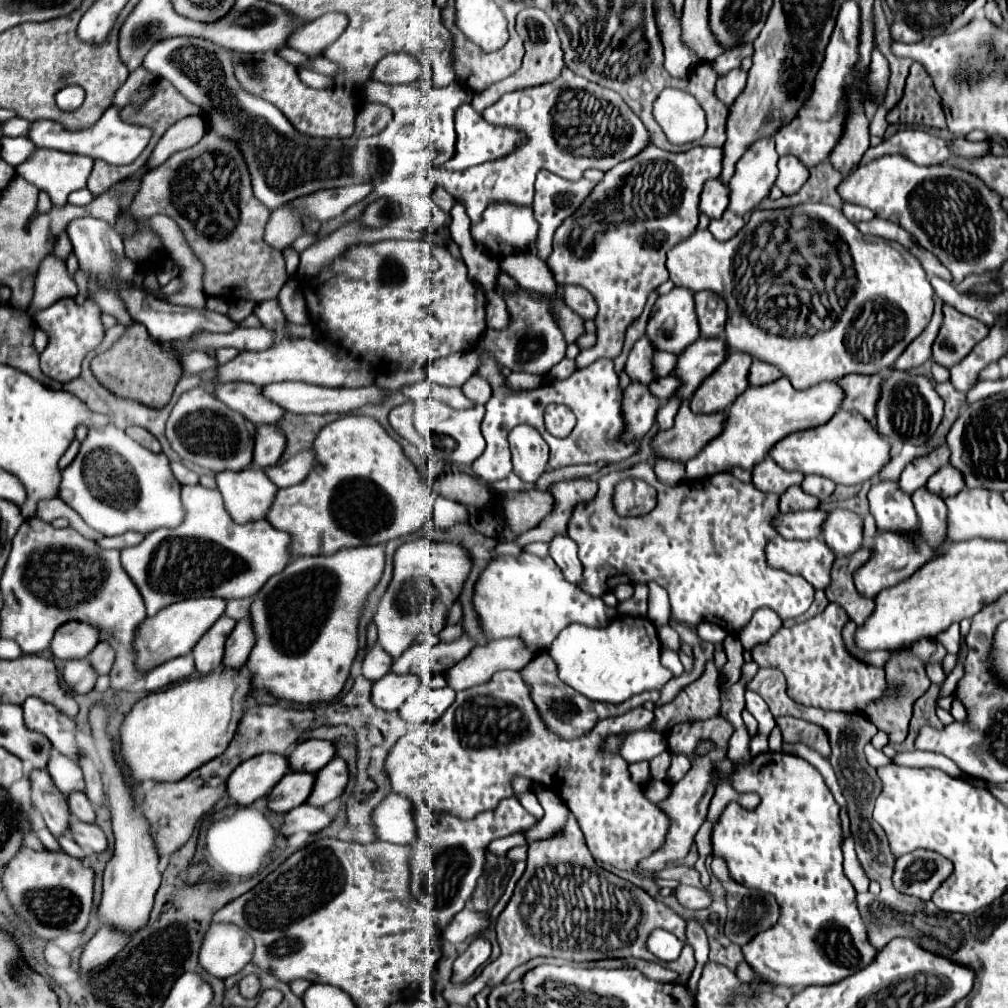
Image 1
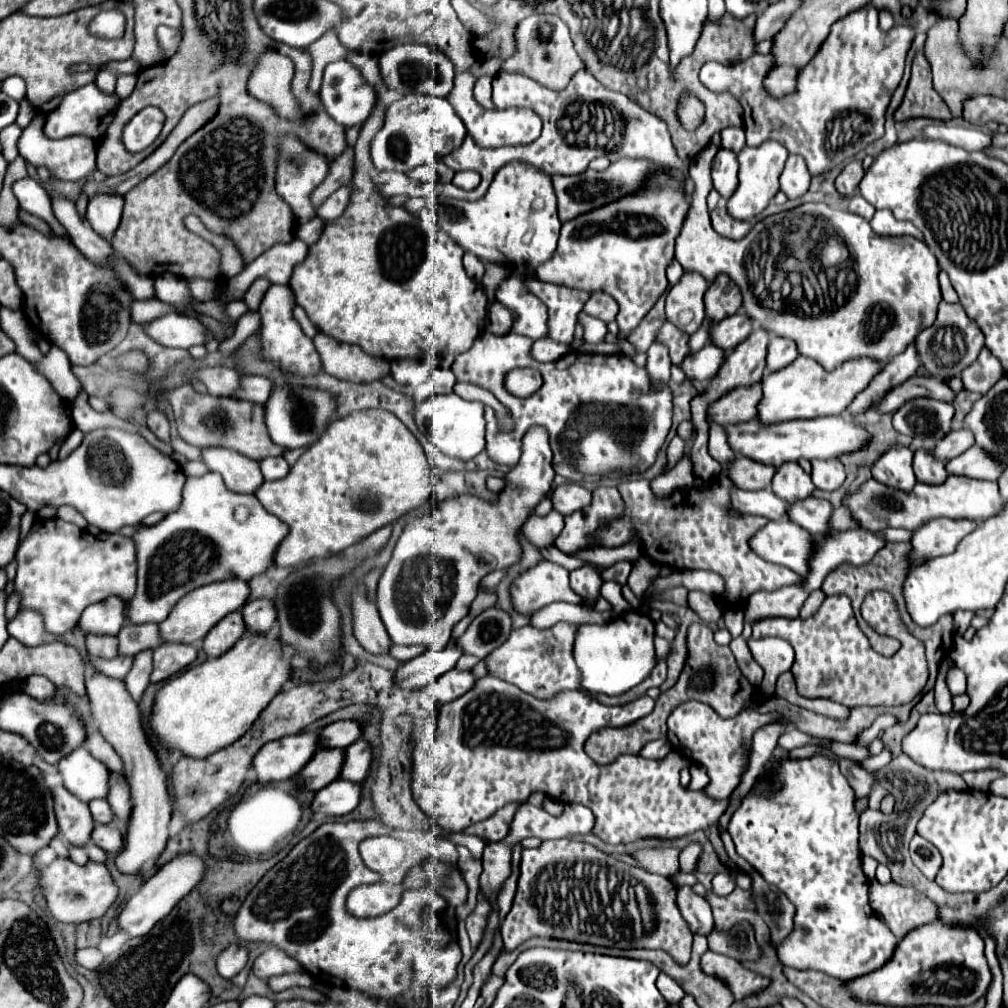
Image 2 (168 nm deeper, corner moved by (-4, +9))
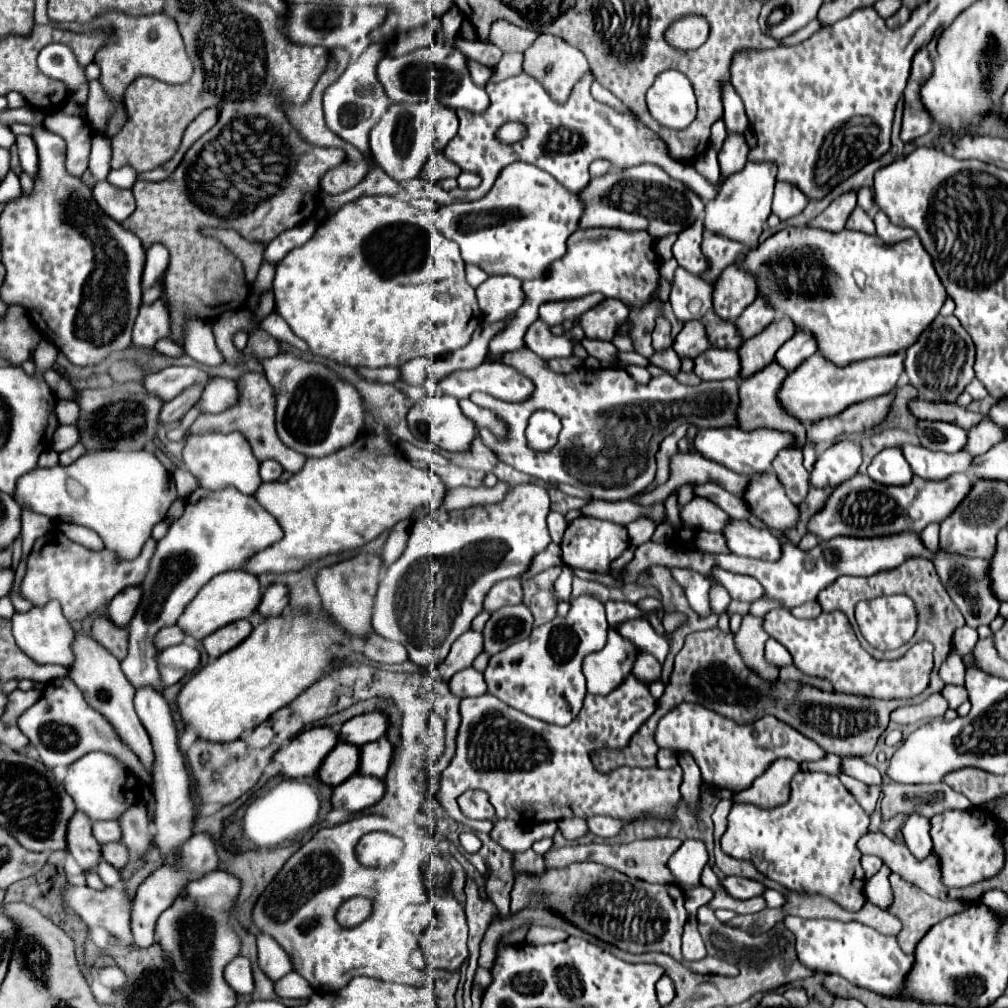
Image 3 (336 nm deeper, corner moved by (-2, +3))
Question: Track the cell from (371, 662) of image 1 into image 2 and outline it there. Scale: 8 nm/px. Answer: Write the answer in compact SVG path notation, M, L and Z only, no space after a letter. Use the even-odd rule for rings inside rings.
M363 592L353 594L351 606L353 606L353 634L359 640L359 644L375 656L387 654L393 642L379 618L377 606L369 602Z

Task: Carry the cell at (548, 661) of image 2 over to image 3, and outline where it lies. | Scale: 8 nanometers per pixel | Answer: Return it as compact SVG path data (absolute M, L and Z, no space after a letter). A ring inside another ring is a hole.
M579 596L571 602L567 616L559 616L533 630L529 640L511 644L491 658L485 682L489 694L503 700L507 706L525 712L537 720L567 726L579 714L587 694L585 676L581 672L583 658L599 652L607 644L605 606L593 596Z

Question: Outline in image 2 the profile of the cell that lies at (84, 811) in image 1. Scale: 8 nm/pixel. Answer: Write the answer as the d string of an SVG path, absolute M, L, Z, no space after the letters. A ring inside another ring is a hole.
M101 798L91 800L91 802L89 802L89 810L91 810L91 814L93 814L93 820L95 820L95 822L111 824L113 814L111 814L111 806L107 804L107 800L101 800Z

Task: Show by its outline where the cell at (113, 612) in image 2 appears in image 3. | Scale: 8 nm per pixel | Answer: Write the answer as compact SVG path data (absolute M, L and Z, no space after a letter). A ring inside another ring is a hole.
M127 586L123 592L119 592L107 606L107 614L113 620L113 624L121 624L129 626L139 602L143 596L143 588L141 586Z

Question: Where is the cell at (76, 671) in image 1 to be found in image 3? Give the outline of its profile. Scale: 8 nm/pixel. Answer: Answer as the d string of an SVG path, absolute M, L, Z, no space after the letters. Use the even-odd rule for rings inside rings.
M95 616L91 636L101 642L101 646L105 646L113 656L117 656L117 660L123 660L127 656L129 630L115 626L107 616Z

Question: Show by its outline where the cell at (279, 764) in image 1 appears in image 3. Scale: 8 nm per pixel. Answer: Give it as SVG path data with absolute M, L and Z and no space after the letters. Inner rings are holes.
M317 726L301 732L287 746L275 754L275 762L281 764L281 776L307 778L315 776L325 756L339 742L339 732L329 726Z

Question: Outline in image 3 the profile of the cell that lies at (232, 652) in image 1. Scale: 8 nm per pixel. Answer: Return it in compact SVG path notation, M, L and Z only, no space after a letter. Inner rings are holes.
M271 584L265 594L263 594L263 600L257 608L259 616L265 618L265 616L277 616L281 614L281 610L289 604L289 590L285 584Z

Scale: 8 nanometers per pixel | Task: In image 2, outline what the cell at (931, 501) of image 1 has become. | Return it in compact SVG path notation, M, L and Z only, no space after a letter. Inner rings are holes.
M917 450L915 452L913 470L915 470L917 482L921 482L921 484L939 486L941 482L947 480L945 462L935 462L935 458L929 458L929 454L925 450Z

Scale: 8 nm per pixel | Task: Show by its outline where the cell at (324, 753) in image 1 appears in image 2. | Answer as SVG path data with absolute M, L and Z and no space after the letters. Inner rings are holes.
M335 722L325 726L319 732L319 748L341 748L345 750L349 744L353 744L361 734L361 728L357 722Z

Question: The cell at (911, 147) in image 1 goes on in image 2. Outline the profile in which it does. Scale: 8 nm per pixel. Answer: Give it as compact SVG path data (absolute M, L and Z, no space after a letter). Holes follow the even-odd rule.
M935 124L927 126L921 130L921 136L927 140L941 140L951 146L963 148L967 152L971 150L983 150L989 146L989 132L983 132L981 128L965 128L965 126L945 126L945 124Z

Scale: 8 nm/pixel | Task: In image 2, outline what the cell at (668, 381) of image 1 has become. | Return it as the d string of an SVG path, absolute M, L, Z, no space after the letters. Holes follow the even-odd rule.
M707 344L705 348L701 348L697 354L689 354L683 362L681 362L681 370L685 372L687 380L699 380L699 382L707 382L711 380L711 376L715 376L715 372L719 370L721 362L723 362L723 352L717 346Z

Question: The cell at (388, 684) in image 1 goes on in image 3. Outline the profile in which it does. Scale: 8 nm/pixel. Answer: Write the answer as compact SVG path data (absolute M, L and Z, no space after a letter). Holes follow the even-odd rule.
M469 630L461 638L457 638L457 642L453 644L443 666L435 668L431 674L433 674L433 678L445 678L447 680L453 674L457 674L461 668L469 668L481 652L483 652L483 632Z

